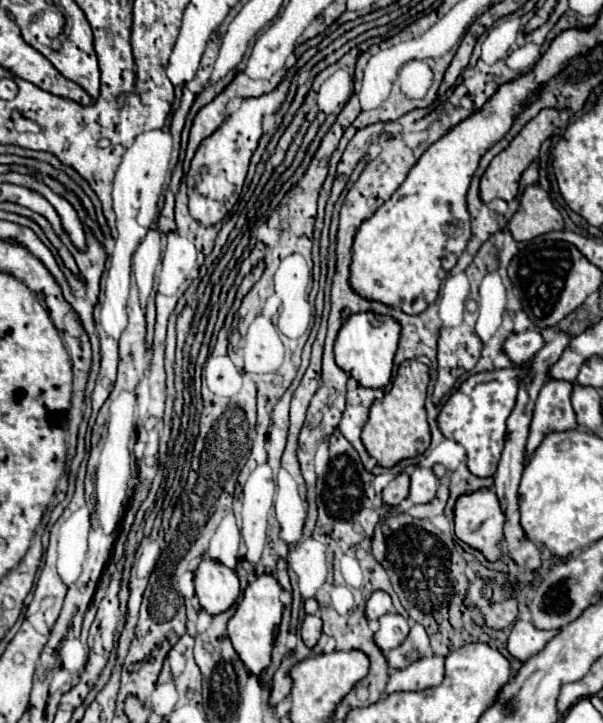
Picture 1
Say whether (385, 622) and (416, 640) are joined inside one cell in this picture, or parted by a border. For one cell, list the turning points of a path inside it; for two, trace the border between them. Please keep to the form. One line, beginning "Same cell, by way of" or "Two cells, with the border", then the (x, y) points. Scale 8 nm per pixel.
Two cells, with the border (387, 652), (396, 649), (399, 645), (401, 645), (403, 641), (405, 641), (410, 631), (411, 622)

